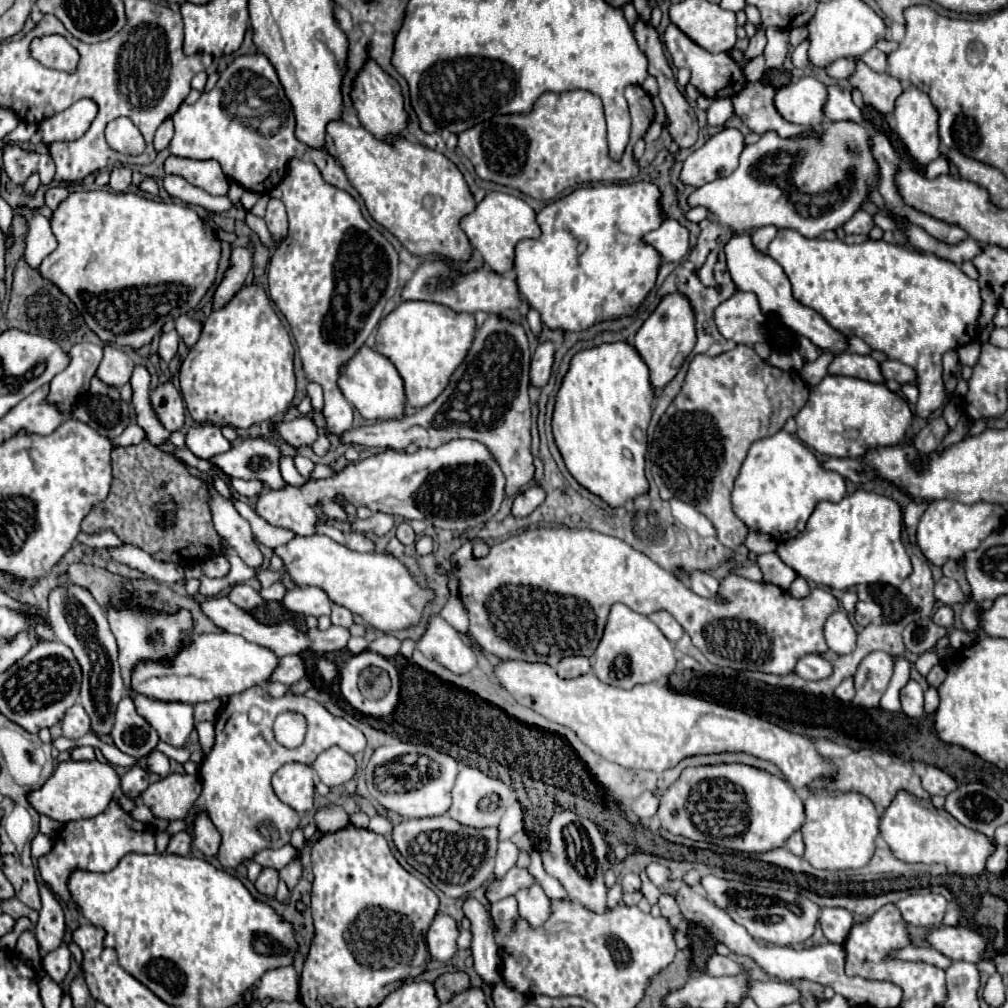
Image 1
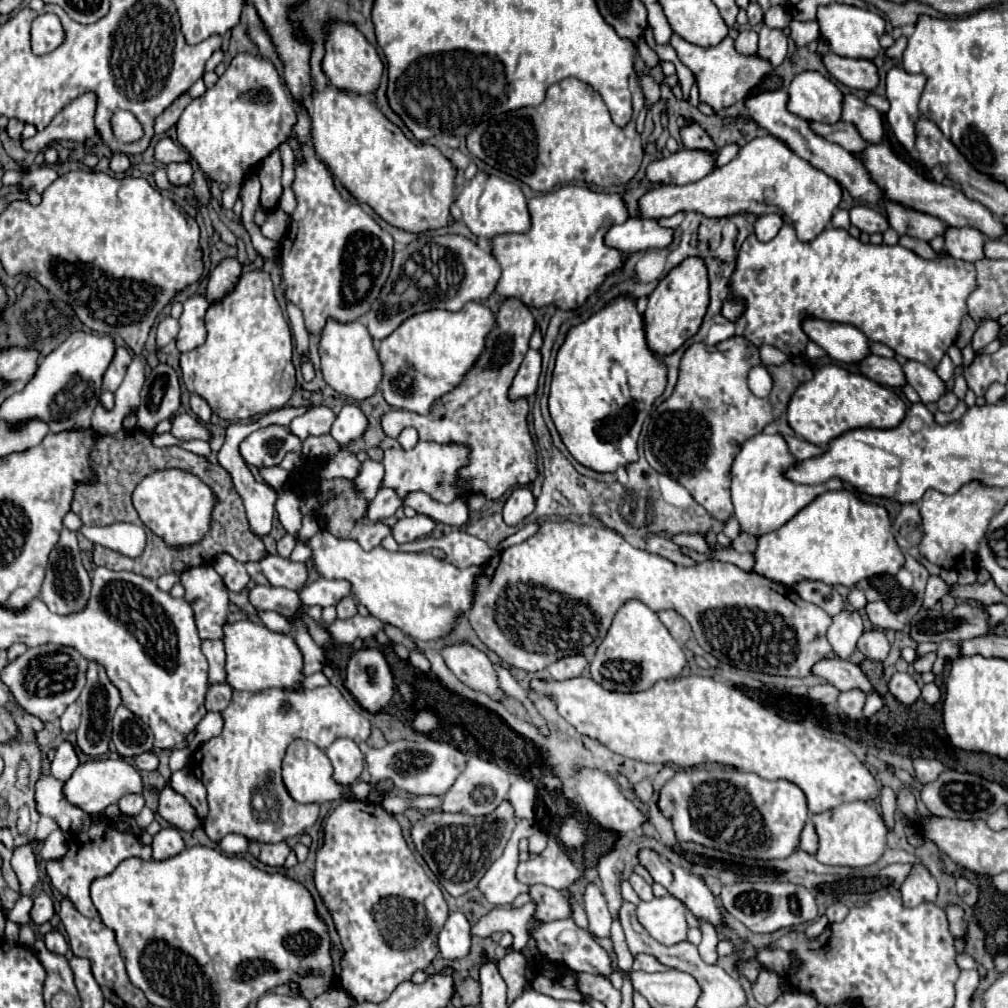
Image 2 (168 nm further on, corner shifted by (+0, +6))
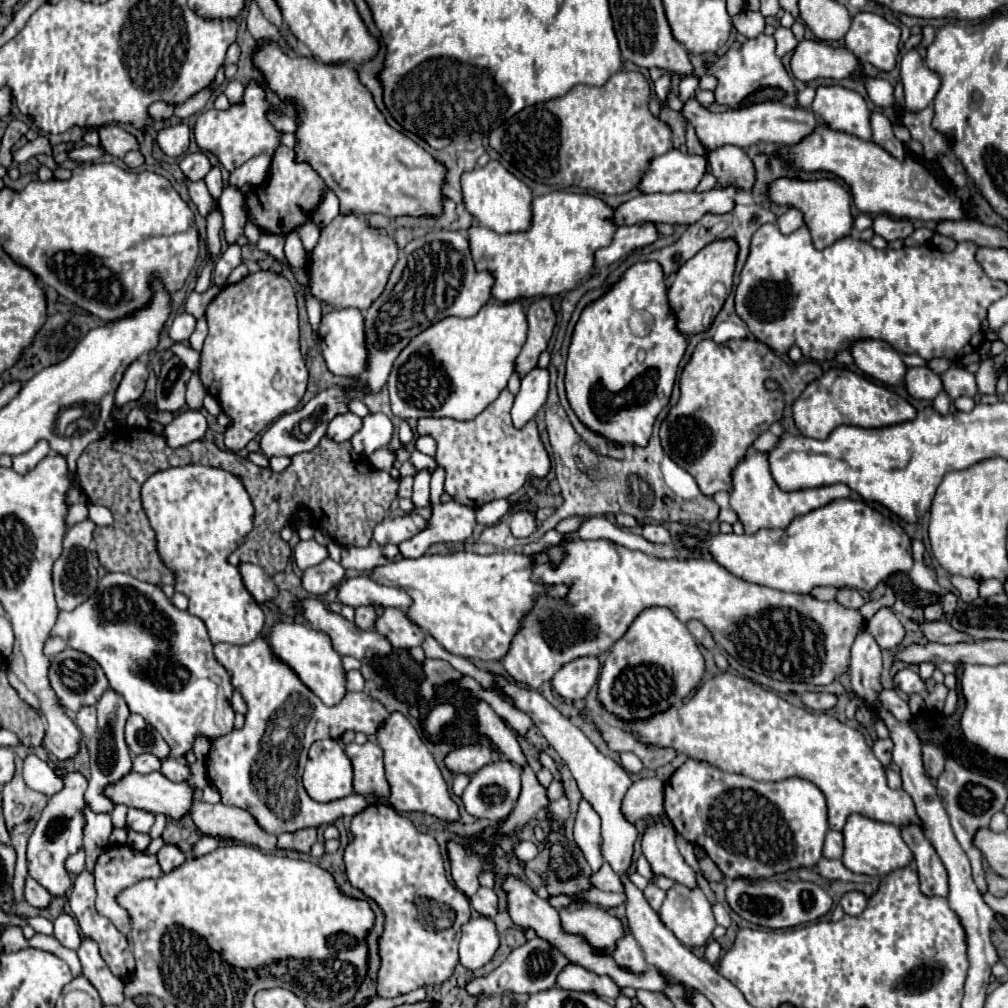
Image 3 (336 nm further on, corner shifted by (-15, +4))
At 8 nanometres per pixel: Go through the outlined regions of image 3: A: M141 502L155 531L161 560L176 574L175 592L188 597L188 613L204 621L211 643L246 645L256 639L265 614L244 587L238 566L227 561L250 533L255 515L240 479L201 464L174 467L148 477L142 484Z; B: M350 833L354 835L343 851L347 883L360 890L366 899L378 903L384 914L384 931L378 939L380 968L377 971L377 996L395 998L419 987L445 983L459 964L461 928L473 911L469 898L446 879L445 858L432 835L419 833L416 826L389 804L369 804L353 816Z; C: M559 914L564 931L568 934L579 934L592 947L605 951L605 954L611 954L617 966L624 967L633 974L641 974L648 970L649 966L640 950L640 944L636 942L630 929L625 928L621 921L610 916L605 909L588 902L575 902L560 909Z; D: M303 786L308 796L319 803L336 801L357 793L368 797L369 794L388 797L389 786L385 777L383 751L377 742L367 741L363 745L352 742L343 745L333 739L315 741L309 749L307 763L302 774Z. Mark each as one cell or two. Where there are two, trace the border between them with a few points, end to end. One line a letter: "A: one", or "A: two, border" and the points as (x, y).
A: one
B: one
C: two, border (624, 927), (622, 936), (614, 944), (612, 953)
D: two, border (343, 745), (343, 751), (349, 758), (352, 766), (352, 788), (355, 792)

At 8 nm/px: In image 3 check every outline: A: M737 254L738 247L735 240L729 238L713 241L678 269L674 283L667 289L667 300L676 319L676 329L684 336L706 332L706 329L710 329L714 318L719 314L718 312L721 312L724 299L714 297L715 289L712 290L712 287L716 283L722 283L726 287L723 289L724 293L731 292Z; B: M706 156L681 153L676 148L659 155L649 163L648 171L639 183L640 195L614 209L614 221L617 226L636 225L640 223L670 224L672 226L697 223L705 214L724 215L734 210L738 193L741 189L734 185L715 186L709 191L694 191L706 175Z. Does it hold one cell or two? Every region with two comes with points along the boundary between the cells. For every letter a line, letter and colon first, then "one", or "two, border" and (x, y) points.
A: one
B: two, border (693, 191), (675, 190), (667, 193), (650, 192), (641, 194)

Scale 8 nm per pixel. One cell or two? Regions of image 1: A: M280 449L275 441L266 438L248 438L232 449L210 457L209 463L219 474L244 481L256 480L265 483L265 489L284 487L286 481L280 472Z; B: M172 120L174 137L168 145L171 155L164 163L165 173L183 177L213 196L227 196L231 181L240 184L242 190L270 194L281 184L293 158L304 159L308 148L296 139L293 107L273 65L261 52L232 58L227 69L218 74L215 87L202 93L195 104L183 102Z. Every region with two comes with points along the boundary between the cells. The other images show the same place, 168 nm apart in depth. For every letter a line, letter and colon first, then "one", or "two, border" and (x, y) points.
A: one
B: two, border (171, 155), (194, 159), (213, 159), (218, 163), (222, 172), (230, 181)

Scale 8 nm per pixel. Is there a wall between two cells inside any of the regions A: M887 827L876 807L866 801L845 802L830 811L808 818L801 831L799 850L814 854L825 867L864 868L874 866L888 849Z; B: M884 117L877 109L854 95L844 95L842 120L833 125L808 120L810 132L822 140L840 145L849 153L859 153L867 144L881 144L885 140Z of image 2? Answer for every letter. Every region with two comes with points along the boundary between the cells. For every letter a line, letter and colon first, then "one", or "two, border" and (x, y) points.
A: two, border (811, 817), (818, 837), (817, 848), (814, 854)
B: two, border (842, 120), (850, 123), (868, 143)

